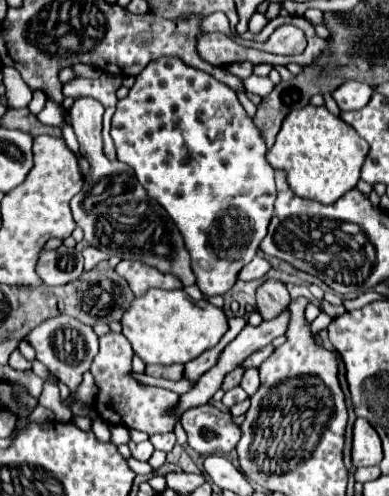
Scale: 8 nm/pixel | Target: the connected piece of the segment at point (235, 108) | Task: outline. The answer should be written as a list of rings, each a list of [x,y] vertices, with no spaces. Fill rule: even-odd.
[[[163,57],[161,61],[153,61],[153,65],[147,65],[137,77],[135,77],[135,85],[129,89],[129,95],[125,99],[121,99],[117,103],[117,111],[113,115],[113,127],[111,127],[111,137],[115,141],[115,149],[117,149],[117,159],[127,163],[133,171],[137,181],[143,185],[143,189],[149,193],[151,199],[155,199],[173,219],[175,227],[179,229],[185,247],[189,249],[191,255],[191,269],[197,277],[197,287],[203,291],[205,297],[213,297],[213,295],[223,295],[227,293],[235,281],[237,281],[237,273],[241,267],[245,267],[259,251],[259,245],[267,233],[269,227],[269,219],[273,215],[273,203],[277,199],[277,189],[275,189],[275,179],[273,179],[273,167],[265,161],[265,141],[261,139],[253,119],[245,113],[245,109],[241,107],[237,93],[233,89],[229,89],[225,83],[217,81],[215,77],[211,77],[209,73],[201,71],[201,69],[193,69],[191,65],[185,65],[185,61],[177,61],[177,57]]]

